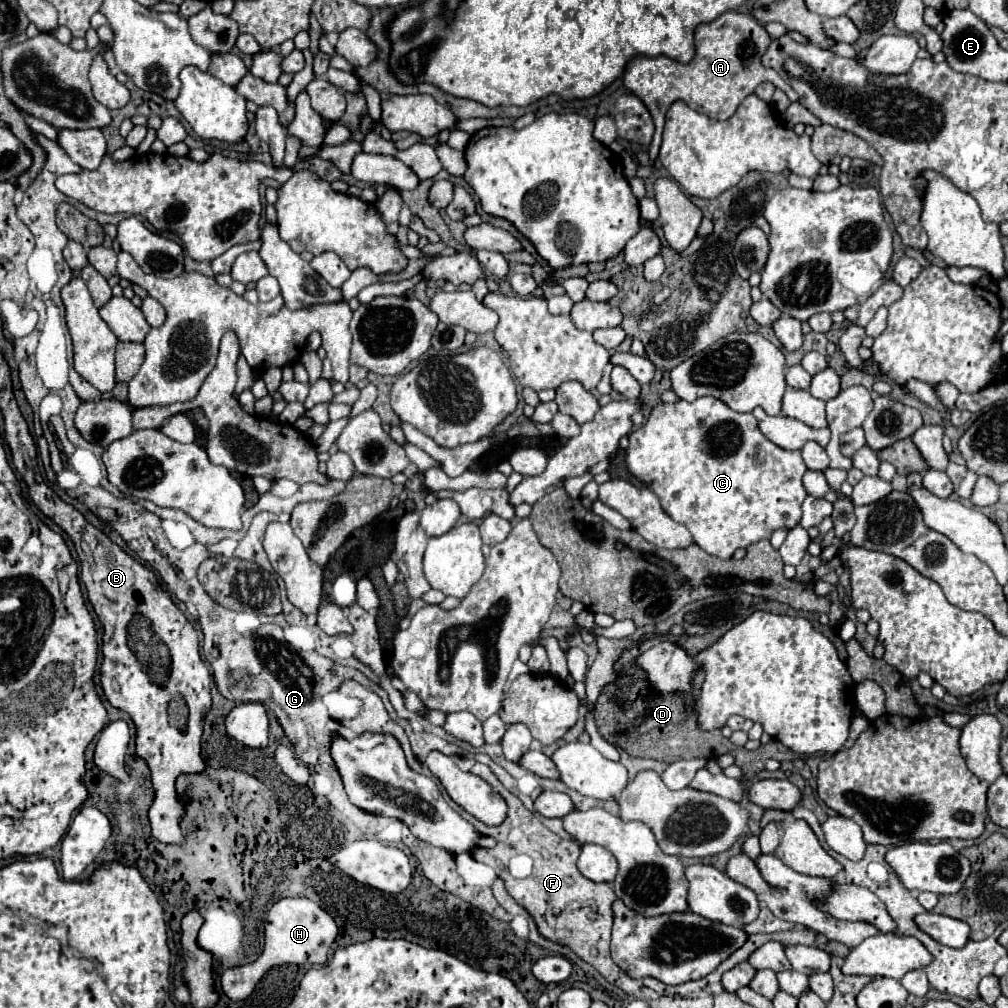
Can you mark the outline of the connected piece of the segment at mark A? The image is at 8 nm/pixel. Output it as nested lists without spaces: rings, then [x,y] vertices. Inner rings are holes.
[[[732,10],[732,12],[724,12],[714,22],[700,24],[696,28],[696,42],[694,42],[696,54],[690,64],[674,62],[668,56],[632,58],[624,70],[624,86],[646,104],[646,108],[654,118],[656,132],[648,148],[650,162],[658,158],[664,116],[676,100],[690,104],[692,110],[698,110],[708,118],[728,120],[742,104],[742,100],[754,92],[758,84],[772,82],[776,88],[784,90],[792,102],[796,102],[798,96],[794,94],[794,90],[790,90],[790,84],[786,84],[786,80],[782,80],[782,76],[778,76],[778,72],[774,72],[772,68],[762,66],[762,56],[768,50],[770,42],[772,40],[762,24],[758,24],[748,14],[740,14]]]

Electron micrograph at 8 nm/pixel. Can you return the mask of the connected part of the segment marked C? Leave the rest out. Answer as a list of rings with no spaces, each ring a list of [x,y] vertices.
[[[704,396],[704,398],[698,398],[694,402],[686,402],[686,400],[680,400],[676,404],[660,404],[656,406],[652,412],[650,412],[650,418],[636,430],[630,432],[630,446],[626,450],[626,466],[630,470],[632,476],[636,476],[638,480],[642,480],[648,488],[654,490],[654,494],[660,498],[660,504],[664,508],[664,512],[678,524],[684,524],[692,538],[694,538],[694,544],[698,544],[704,552],[712,554],[712,556],[718,556],[718,558],[732,558],[734,550],[738,548],[746,548],[762,538],[770,538],[770,534],[778,528],[794,528],[800,524],[800,518],[802,518],[802,502],[804,498],[808,496],[804,486],[802,486],[802,476],[806,474],[806,464],[800,456],[798,450],[784,450],[780,446],[776,446],[774,442],[770,442],[760,430],[758,430],[758,424],[756,424],[756,418],[752,414],[740,414],[740,412],[734,412],[732,408],[728,408],[722,400],[718,398],[712,398],[712,396]]]

